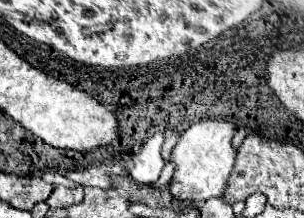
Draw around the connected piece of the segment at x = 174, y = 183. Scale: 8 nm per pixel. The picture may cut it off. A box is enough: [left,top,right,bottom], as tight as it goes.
[169,119,237,201]

